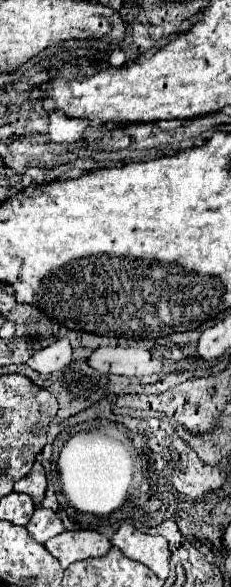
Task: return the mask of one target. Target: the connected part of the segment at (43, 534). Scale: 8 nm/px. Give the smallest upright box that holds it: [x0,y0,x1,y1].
[26,507,64,543]

